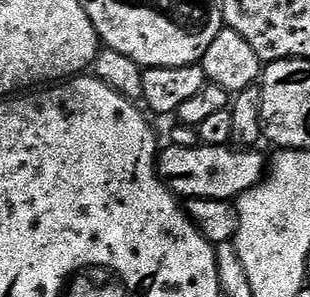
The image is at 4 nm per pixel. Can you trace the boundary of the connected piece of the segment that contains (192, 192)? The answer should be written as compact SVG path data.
M168 144L158 153L160 179L177 198L214 198L235 201L266 175L266 156L260 150L245 150L235 146L178 146Z

